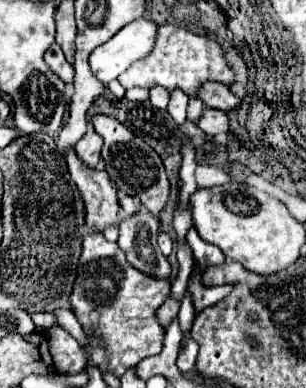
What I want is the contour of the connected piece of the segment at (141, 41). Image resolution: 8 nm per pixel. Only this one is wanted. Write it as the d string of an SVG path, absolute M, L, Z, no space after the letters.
M138 18L126 24L116 36L90 54L88 62L92 74L102 84L118 78L132 62L144 58L152 50L156 30L158 24L150 18Z

